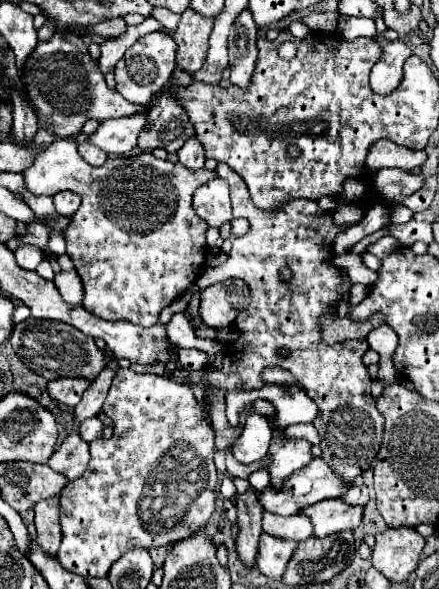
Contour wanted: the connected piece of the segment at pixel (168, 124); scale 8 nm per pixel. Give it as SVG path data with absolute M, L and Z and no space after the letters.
M176 67L174 69L174 73L172 73L172 77L170 77L170 81L168 81L168 85L164 85L164 89L158 93L160 97L156 97L154 99L154 103L152 103L152 109L148 111L148 129L144 129L144 133L140 133L140 141L138 141L138 147L142 149L142 151L154 151L156 147L162 147L162 149L166 149L168 153L176 153L180 147L182 147L182 143L190 137L190 135L194 135L194 127L192 127L192 123L190 123L190 117L188 117L188 113L186 113L186 109L176 101L176 97L174 97L174 91L176 89L180 89L180 87L188 87L192 83L192 77L184 71L184 69L180 69L180 67Z

